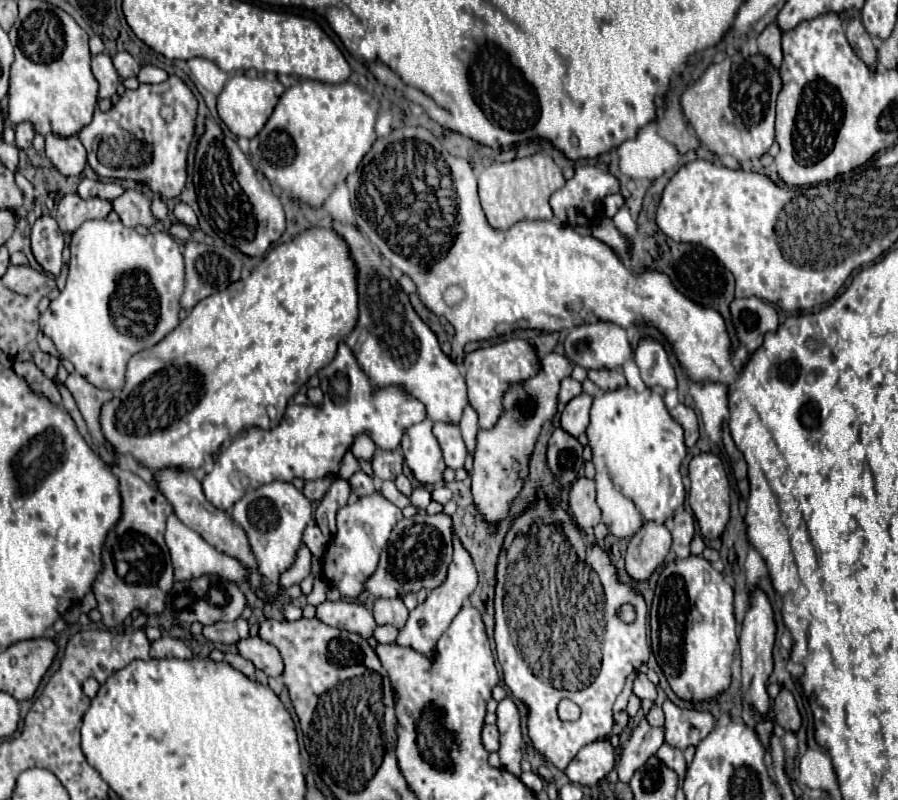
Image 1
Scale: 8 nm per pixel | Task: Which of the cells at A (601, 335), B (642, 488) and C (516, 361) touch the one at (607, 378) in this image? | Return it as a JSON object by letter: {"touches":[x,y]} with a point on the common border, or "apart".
{"A":{"touches":[604,369]},"B":{"touches":[613,389]},"C":"apart"}

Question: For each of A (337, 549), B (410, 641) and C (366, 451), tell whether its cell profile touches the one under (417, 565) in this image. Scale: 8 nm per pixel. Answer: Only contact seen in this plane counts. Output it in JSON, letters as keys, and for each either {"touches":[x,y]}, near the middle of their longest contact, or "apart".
{"A":{"touches":[382,550]},"B":{"touches":[448,564]},"C":"apart"}

